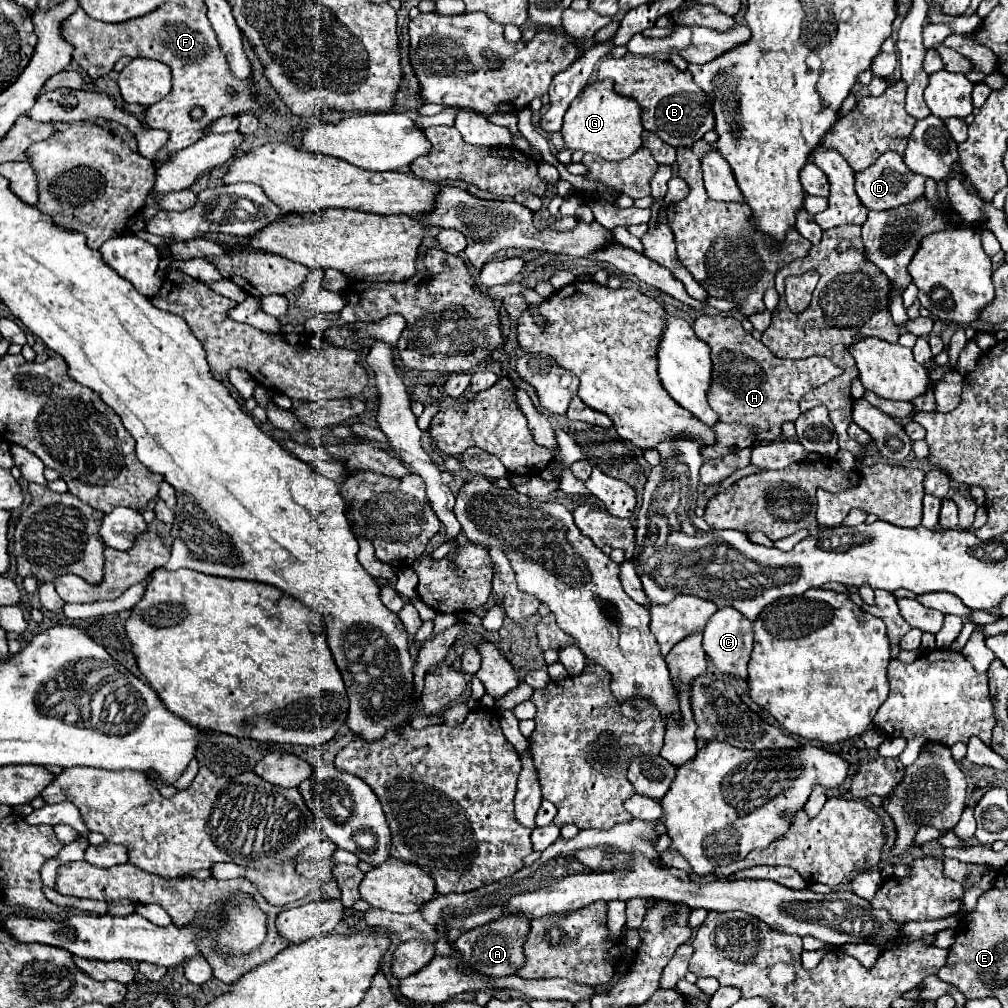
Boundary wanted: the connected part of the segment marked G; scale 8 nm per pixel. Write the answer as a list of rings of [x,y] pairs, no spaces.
[[[593,80],[583,88],[577,100],[571,102],[561,134],[571,150],[595,152],[601,154],[605,160],[625,160],[635,150],[641,148],[641,106],[627,96],[621,96],[613,88],[613,80]]]

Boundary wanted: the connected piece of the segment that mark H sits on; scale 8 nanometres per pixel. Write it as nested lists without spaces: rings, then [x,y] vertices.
[[[699,316],[693,328],[695,334],[701,336],[699,340],[711,346],[711,408],[719,414],[721,422],[755,426],[759,432],[757,440],[777,440],[781,436],[781,424],[799,418],[799,400],[809,390],[841,374],[841,368],[825,356],[811,356],[805,360],[781,360],[773,356],[773,352],[769,352],[761,340],[755,340],[749,332],[745,332],[741,322],[733,316]]]

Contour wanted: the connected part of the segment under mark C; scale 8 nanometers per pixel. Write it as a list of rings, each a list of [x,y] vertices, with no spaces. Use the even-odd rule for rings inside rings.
[[[721,608],[717,610],[705,630],[703,630],[703,648],[709,656],[709,660],[725,674],[735,674],[741,678],[747,678],[747,662],[749,656],[753,652],[753,622],[747,620],[745,616],[741,616],[741,612],[737,612],[735,608]]]

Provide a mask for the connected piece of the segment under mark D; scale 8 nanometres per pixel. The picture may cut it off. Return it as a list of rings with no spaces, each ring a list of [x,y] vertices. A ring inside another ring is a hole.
[[[885,152],[869,168],[855,172],[855,192],[867,210],[883,212],[883,210],[891,210],[891,208],[897,208],[903,204],[911,204],[913,200],[923,198],[925,196],[925,176],[911,172],[905,166],[901,154]]]

